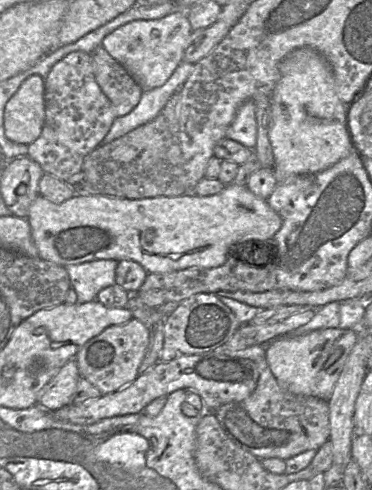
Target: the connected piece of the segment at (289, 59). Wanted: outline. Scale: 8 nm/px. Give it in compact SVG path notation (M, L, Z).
M310 47L290 52L279 64L279 80L271 94L273 126L270 142L273 149L277 184L290 176L314 174L326 170L355 151L347 127L347 107L335 92L334 76L325 58Z

